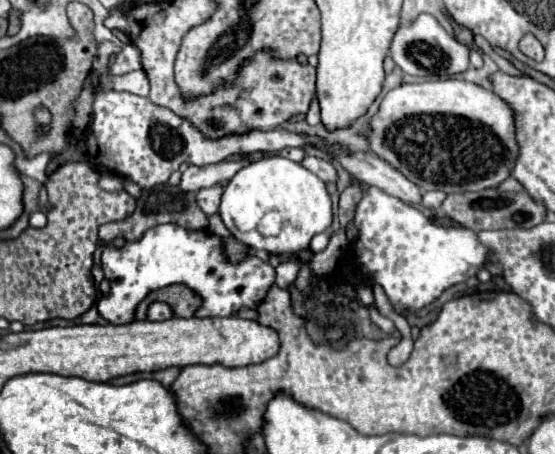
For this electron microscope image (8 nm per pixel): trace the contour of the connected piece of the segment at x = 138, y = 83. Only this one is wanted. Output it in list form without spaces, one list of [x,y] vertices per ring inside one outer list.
[[[137,70],[122,76],[122,78],[104,78],[102,84],[114,88],[114,90],[128,90],[138,96],[148,96],[148,78],[143,70]]]

